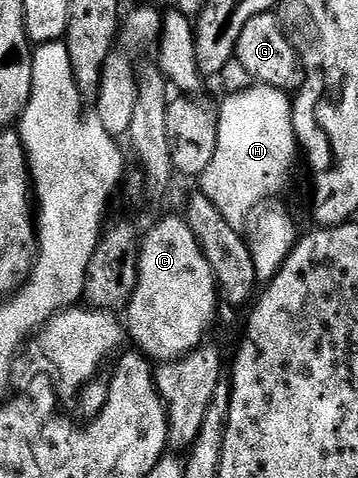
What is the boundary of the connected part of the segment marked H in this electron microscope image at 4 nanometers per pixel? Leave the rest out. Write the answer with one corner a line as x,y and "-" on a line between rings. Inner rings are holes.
256,83
256,84
253,84
251,87
253,89
244,89
241,91
241,93
230,94
229,97
226,98
225,101
221,103
220,109
218,108
218,120
216,122
216,126
218,127
218,147
214,151
214,159
210,159
210,167
206,167
206,171
200,174
198,178
198,184
200,184
198,185
199,192
204,193
206,195
206,199
210,199
210,203
214,203
214,207
218,207
218,211
222,211
222,219
226,219
226,223
230,223
230,227
234,227
235,229
238,229
238,230
243,230
245,228
244,224
246,224
248,220
249,220
248,221
248,224
249,224
249,222
253,220
254,214
257,212
257,210
259,210
261,206
263,206
265,203
268,203
268,202
263,203
263,201
268,201
271,199
271,197
278,196
279,193
282,192
283,189
287,187
288,180
290,180
292,177
292,163
296,159
296,149
298,153
298,134
296,131
296,122
292,116
292,106
294,104
293,98
289,96
289,94
281,91
281,89
275,89
274,87
270,87
269,85
262,85
262,84

